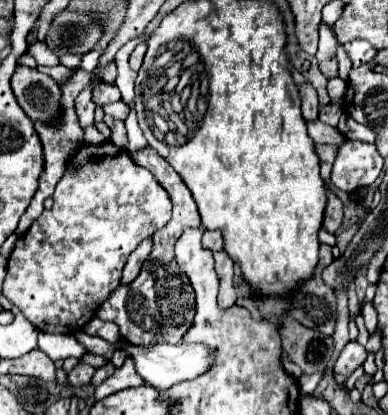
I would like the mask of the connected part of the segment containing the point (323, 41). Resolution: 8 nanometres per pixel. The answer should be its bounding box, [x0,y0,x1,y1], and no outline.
[317,22,339,62]

